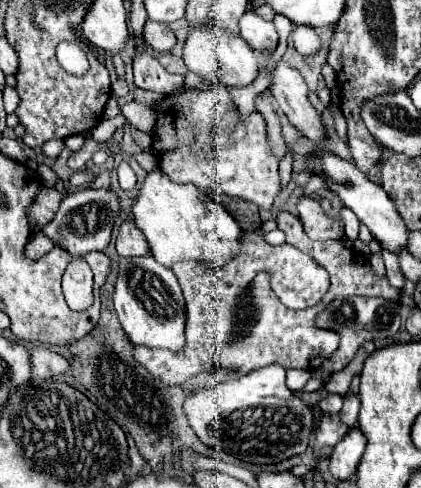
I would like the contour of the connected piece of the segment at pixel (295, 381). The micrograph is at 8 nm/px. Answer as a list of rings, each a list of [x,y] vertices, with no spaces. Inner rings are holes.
[[[290,370],[288,372],[288,388],[292,392],[304,394],[304,386],[310,380],[310,372],[308,370]]]

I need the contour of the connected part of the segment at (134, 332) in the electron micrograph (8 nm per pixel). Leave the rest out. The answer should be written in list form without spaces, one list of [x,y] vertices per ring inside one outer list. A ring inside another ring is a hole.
[[[152,256],[148,258],[120,258],[120,272],[114,292],[114,306],[120,324],[134,346],[162,348],[162,350],[184,350],[184,326],[186,326],[186,304],[178,278],[172,270],[160,266]]]

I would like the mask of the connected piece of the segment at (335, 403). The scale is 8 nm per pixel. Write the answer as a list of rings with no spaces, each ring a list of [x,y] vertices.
[[[338,394],[322,396],[322,400],[318,402],[318,408],[320,408],[322,412],[332,412],[332,414],[336,414],[336,412],[340,412],[340,408],[342,408],[342,396],[338,396]]]

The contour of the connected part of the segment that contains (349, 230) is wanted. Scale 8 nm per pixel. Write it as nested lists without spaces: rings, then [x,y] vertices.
[[[342,208],[342,224],[344,224],[344,230],[346,230],[346,238],[352,240],[354,248],[356,248],[358,246],[358,226],[360,226],[356,214],[348,208]]]

